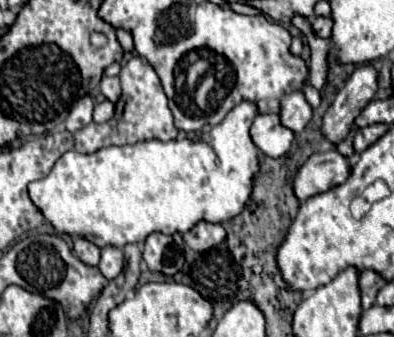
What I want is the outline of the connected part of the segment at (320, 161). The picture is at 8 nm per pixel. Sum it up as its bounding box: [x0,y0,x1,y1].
[294,148,350,202]

